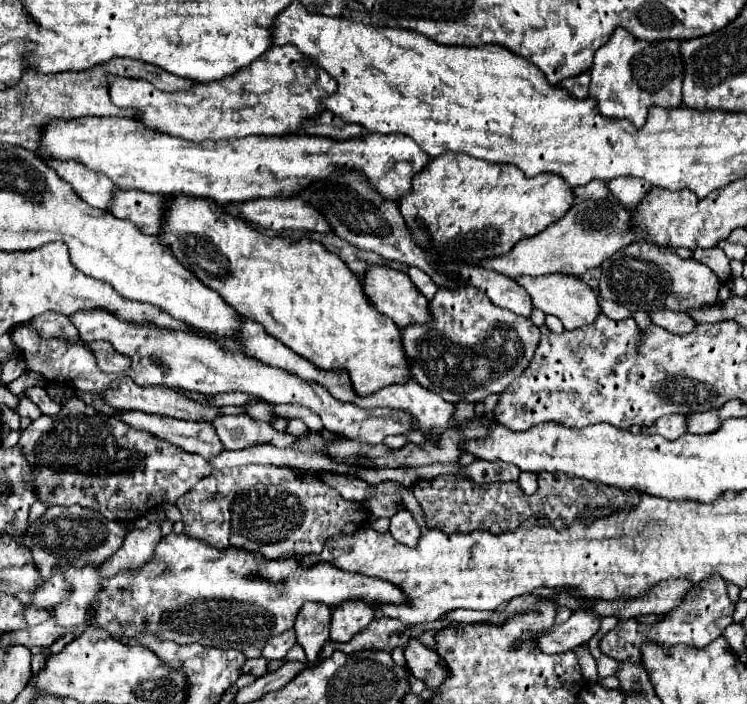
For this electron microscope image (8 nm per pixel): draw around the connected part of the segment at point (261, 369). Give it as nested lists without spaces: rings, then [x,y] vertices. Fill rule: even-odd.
[[[78,311],[70,315],[72,325],[78,329],[82,341],[108,341],[120,355],[132,359],[128,369],[128,377],[134,379],[136,385],[164,385],[164,387],[182,387],[188,391],[198,391],[204,395],[218,395],[226,391],[246,391],[258,395],[270,403],[298,403],[314,413],[318,413],[324,421],[324,427],[332,433],[344,435],[348,439],[356,439],[362,443],[382,443],[388,435],[402,435],[410,431],[412,417],[404,411],[390,409],[362,409],[354,403],[342,403],[334,399],[322,385],[302,381],[300,377],[280,371],[276,367],[268,367],[250,359],[246,355],[232,355],[220,349],[212,339],[198,337],[182,331],[166,331],[156,329],[154,325],[134,325],[116,319],[108,311]]]

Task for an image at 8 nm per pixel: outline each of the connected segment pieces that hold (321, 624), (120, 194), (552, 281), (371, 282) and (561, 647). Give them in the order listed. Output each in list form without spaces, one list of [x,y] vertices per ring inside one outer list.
[[[304,603],[300,609],[300,615],[296,619],[296,639],[304,647],[306,657],[310,663],[316,661],[318,653],[322,651],[324,641],[330,637],[330,619],[332,611],[330,607],[324,607],[324,603]]]
[[[118,187],[112,191],[116,191],[116,199],[112,199],[112,211],[108,213],[116,215],[116,219],[132,221],[144,235],[158,235],[164,219],[164,207],[168,201],[164,195],[148,195],[144,191],[120,191]]]
[[[540,275],[540,277],[516,277],[514,279],[520,287],[524,287],[532,299],[532,305],[544,313],[556,315],[562,323],[564,329],[578,329],[584,323],[592,323],[596,315],[600,313],[598,297],[596,293],[580,279],[574,275]]]
[[[370,265],[364,271],[362,285],[364,285],[366,297],[372,303],[372,307],[376,307],[382,315],[390,317],[400,329],[412,325],[412,323],[428,323],[428,317],[430,317],[428,299],[414,287],[414,283],[410,281],[410,277],[406,273],[390,269],[386,265]]]
[[[578,609],[572,613],[572,617],[566,623],[554,625],[548,631],[544,631],[544,635],[536,639],[536,645],[540,645],[540,651],[550,653],[550,655],[570,651],[578,645],[588,643],[590,637],[598,631],[600,623],[602,623],[600,615]]]

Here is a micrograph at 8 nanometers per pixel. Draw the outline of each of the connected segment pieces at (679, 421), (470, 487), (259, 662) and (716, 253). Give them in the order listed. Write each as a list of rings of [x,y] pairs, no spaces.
[[[666,415],[656,421],[656,433],[664,439],[678,439],[686,433],[686,417],[684,415]]]
[[[456,475],[438,477],[434,481],[418,481],[412,489],[426,513],[426,527],[440,529],[444,533],[502,533],[516,529],[530,517],[546,517],[550,521],[562,519],[566,525],[572,525],[582,517],[586,523],[592,523],[596,517],[610,515],[614,511],[612,503],[620,507],[632,507],[640,501],[640,493],[634,489],[622,491],[604,487],[588,483],[586,479],[576,479],[572,475],[538,475],[538,491],[534,495],[526,495],[518,483],[492,483],[480,487],[468,479],[458,479]]]
[[[258,657],[258,659],[248,659],[242,667],[242,675],[252,675],[252,677],[262,677],[266,673],[266,665],[268,661],[264,657]]]
[[[720,247],[696,249],[696,251],[692,251],[692,259],[708,265],[722,283],[730,281],[730,259],[726,257],[726,253]]]

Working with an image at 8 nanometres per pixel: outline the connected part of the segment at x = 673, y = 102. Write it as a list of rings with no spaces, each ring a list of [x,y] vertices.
[[[618,27],[612,33],[612,39],[602,45],[590,67],[592,83],[590,97],[598,101],[598,111],[604,117],[628,119],[634,127],[646,123],[648,109],[658,107],[678,107],[682,99],[682,79],[684,63],[680,59],[680,41],[638,41],[632,33]]]

